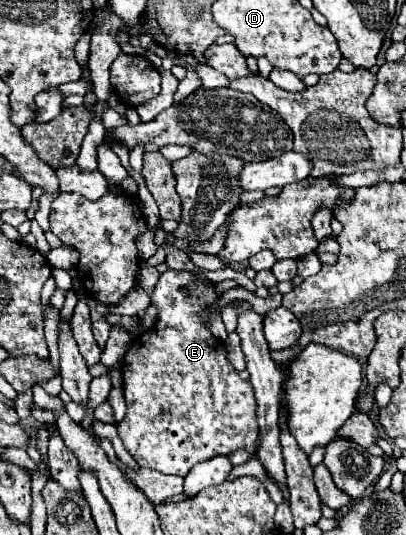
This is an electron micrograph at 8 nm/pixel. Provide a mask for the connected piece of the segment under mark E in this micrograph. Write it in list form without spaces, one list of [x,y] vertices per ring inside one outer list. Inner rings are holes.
[[[167,270],[165,274],[161,274],[151,300],[159,312],[155,328],[143,332],[137,340],[133,340],[121,364],[127,412],[125,418],[117,424],[117,430],[127,452],[139,466],[163,474],[177,474],[183,478],[195,464],[211,460],[215,456],[231,454],[237,448],[245,448],[249,454],[253,454],[255,440],[259,436],[253,386],[239,378],[239,372],[227,360],[227,352],[219,352],[221,340],[217,340],[203,324],[203,318],[207,314],[219,314],[219,310],[207,308],[217,300],[213,284],[197,282],[195,278],[189,278],[189,274]],[[181,286],[189,288],[189,296],[181,292]]]

